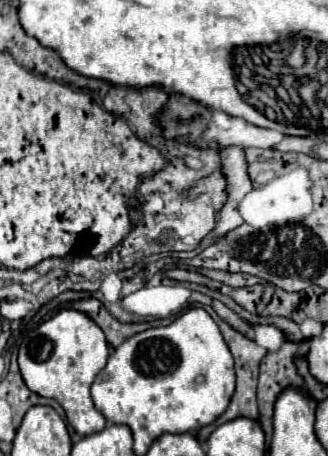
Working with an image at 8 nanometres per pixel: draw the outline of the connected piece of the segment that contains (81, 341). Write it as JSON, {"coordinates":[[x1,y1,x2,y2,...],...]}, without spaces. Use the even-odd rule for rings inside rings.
{"coordinates":[[64,309,42,323,22,341,18,353,18,365,28,389,42,397,56,399,78,435,90,435,106,427,104,415,94,407,90,397,90,385,104,369,106,359,108,343,102,329,88,315,74,309]]}

